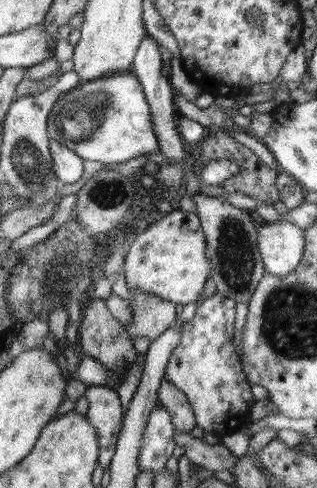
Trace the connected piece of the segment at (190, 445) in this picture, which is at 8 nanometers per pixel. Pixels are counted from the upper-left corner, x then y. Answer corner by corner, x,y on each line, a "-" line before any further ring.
175,431
175,446
184,448
184,455
195,467
206,470
231,471
240,457
234,456
230,450
220,442
210,445
202,441
202,438
194,437
189,431

